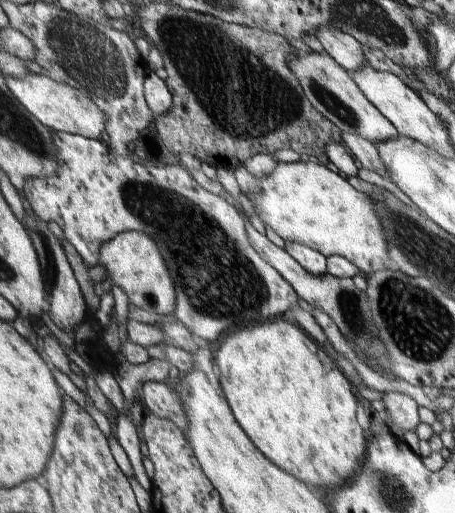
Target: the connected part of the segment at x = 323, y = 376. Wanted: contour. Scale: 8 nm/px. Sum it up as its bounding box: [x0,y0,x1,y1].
[215,316,367,488]

